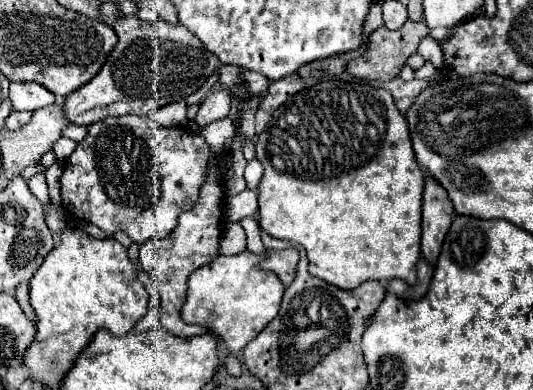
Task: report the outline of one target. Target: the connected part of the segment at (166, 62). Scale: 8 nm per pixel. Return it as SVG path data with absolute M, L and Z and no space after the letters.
M119 16L113 22L113 30L119 38L117 46L111 50L111 56L95 80L83 84L83 88L65 98L65 114L73 124L89 126L107 116L123 114L147 116L161 106L195 94L219 68L219 58L211 56L211 52L203 48L203 42L191 36L181 24L147 24L137 16Z

